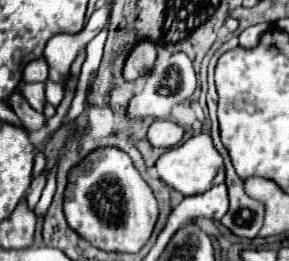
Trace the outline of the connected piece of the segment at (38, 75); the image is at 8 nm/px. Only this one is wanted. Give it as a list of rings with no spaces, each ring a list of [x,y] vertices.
[[[44,57],[28,63],[23,71],[22,80],[24,83],[36,83],[48,79],[48,63]]]

